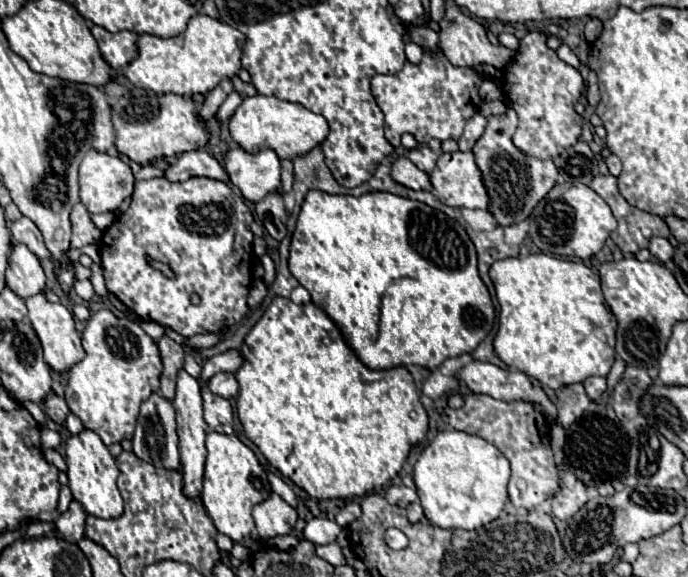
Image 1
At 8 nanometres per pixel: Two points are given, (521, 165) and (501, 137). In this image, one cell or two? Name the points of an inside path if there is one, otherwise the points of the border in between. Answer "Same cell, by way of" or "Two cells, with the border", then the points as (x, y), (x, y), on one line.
Same cell, by way of (512, 151)

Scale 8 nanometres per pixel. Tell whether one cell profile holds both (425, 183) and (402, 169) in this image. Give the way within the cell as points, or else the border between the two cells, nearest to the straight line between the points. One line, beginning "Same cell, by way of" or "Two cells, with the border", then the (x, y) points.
Same cell, by way of (422, 180)

